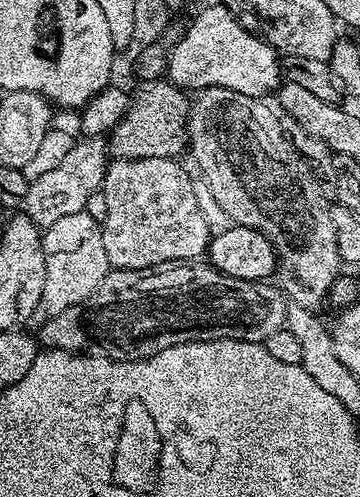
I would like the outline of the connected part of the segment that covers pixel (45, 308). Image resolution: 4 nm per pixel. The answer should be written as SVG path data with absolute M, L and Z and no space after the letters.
M85 211L76 215L64 215L56 223L45 226L42 235L44 247L44 291L42 292L41 312L47 318L68 311L68 307L82 305L104 283L110 274L111 264L108 251L104 251L102 227L99 221L92 219Z

